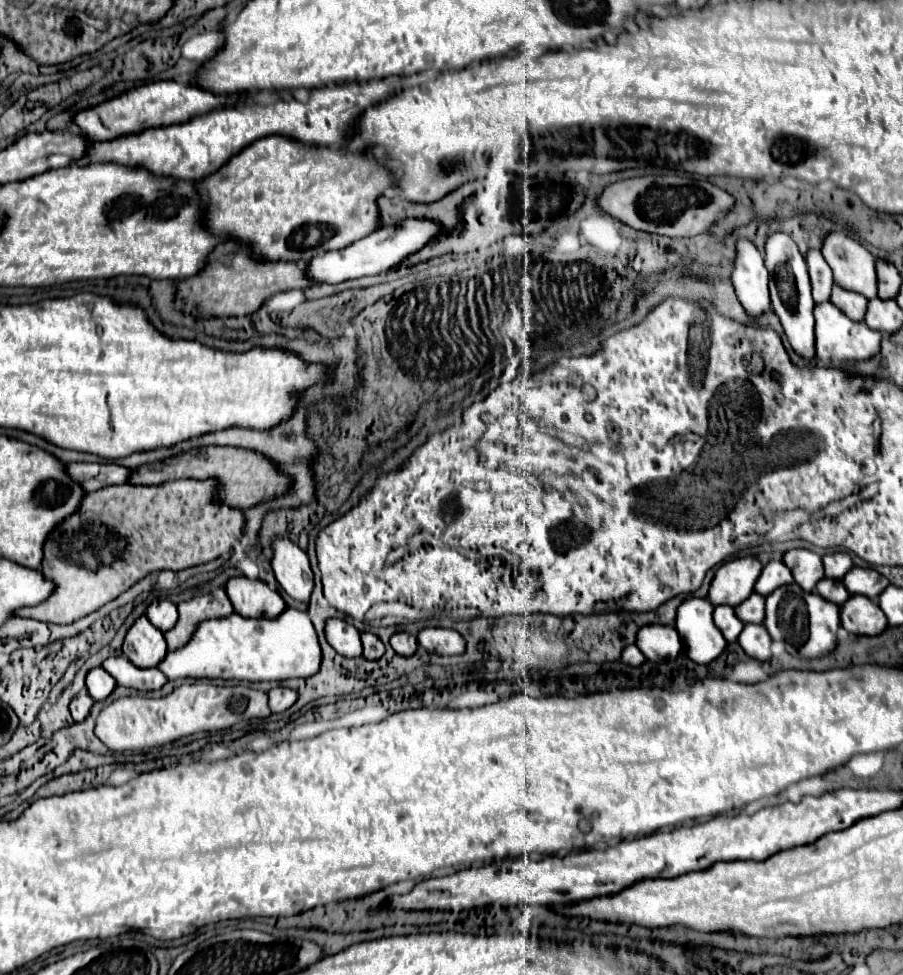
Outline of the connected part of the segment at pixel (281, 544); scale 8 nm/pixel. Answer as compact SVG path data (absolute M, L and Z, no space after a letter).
M278 538L274 542L274 558L272 570L280 586L298 602L310 602L314 590L314 574L310 570L310 562L306 552L302 552L296 544L286 538Z

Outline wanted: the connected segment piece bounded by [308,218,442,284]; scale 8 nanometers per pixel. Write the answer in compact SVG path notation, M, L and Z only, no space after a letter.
M408 218L402 224L382 226L380 230L372 232L370 236L366 236L342 250L332 250L332 252L326 252L324 256L314 258L308 264L308 272L312 272L312 276L316 276L316 282L328 282L328 284L388 272L388 270L396 268L398 264L402 264L408 256L420 252L426 244L436 240L440 236L440 232L442 232L442 224L436 220Z

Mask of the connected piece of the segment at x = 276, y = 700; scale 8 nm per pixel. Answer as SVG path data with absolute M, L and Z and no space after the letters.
M278 686L278 688L272 688L268 692L268 706L274 714L280 714L280 712L288 710L294 702L296 702L296 692L292 692L290 688Z

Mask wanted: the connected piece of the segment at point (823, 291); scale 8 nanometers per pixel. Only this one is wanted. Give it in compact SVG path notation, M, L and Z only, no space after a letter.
M808 252L806 264L808 264L810 280L812 280L812 296L814 296L814 302L816 304L828 302L830 300L832 286L834 286L834 278L832 278L832 270L830 270L828 262L824 260L822 252Z

